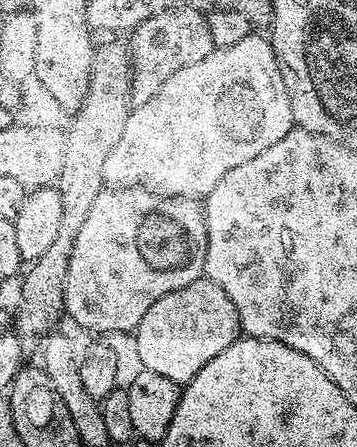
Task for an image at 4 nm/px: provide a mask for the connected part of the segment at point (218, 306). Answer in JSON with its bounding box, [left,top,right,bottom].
[134,278,242,386]

